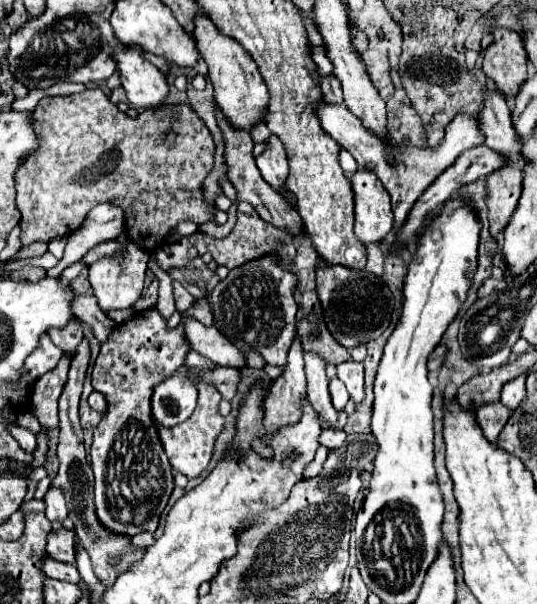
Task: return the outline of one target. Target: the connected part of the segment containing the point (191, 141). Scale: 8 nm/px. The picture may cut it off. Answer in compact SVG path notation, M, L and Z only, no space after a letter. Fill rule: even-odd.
M86 89L84 93L74 93L74 95L62 95L62 97L44 97L38 101L36 105L36 133L40 137L40 147L34 155L30 155L16 171L16 191L18 191L18 197L16 197L16 203L18 203L18 209L22 213L22 221L20 221L20 243L22 247L30 245L30 243L36 243L36 241L42 241L42 243L50 243L52 239L56 237L62 237L62 235L72 235L76 229L80 229L82 221L86 219L86 215L90 213L92 207L100 205L100 203L114 203L118 207L122 207L124 211L124 219L126 219L126 235L128 239L134 243L134 245L140 245L144 247L148 253L150 251L156 251L168 237L170 237L170 231L182 223L182 221L192 221L192 223L206 223L206 221L212 221L214 219L214 211L216 211L216 205L206 201L204 197L204 179L208 177L208 173L212 171L212 165L214 165L214 141L212 141L212 135L210 131L206 129L206 125L202 123L202 119L196 115L196 111L188 105L168 105L168 107L162 107L158 111L142 111L136 119L128 117L126 113L122 113L110 99L108 95L102 91L102 89ZM174 109L182 109L182 119L176 115Z

